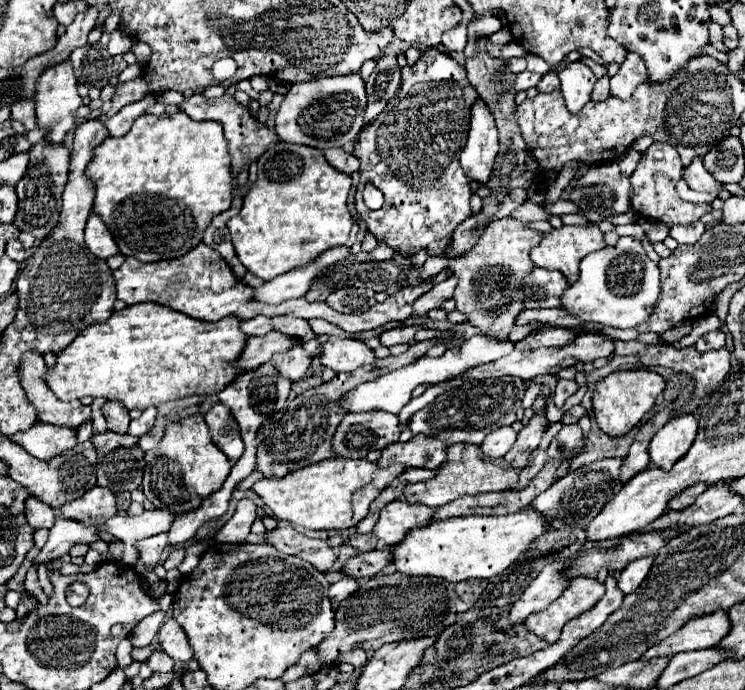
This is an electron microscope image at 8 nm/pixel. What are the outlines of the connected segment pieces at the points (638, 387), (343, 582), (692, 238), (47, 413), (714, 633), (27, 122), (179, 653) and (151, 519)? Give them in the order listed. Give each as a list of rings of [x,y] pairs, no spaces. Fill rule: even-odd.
[[[615,370],[599,380],[593,390],[593,412],[599,428],[609,436],[625,436],[655,406],[655,398],[665,390],[665,380],[651,370]]]
[[[343,576],[339,582],[331,584],[331,586],[329,586],[329,598],[331,598],[333,610],[339,606],[341,600],[345,600],[345,598],[351,596],[351,594],[355,594],[357,590],[359,590],[357,580],[353,580],[353,578],[349,578],[349,576]]]
[[[693,222],[693,224],[677,224],[669,230],[669,236],[675,238],[679,244],[695,244],[699,240],[699,236],[705,232],[705,224],[703,222]]]
[[[25,352],[23,360],[19,360],[19,382],[23,384],[29,402],[35,406],[37,418],[47,424],[79,428],[91,416],[91,408],[83,406],[79,400],[57,400],[57,396],[43,380],[45,372],[47,366],[43,362],[43,354],[39,352]]]
[[[715,610],[707,616],[697,616],[695,620],[689,620],[679,628],[675,634],[665,638],[663,642],[651,646],[641,660],[651,660],[651,658],[665,658],[665,656],[675,656],[679,652],[687,650],[701,650],[701,648],[711,648],[727,636],[727,612],[725,610]]]
[[[21,100],[21,102],[15,102],[11,106],[11,118],[13,120],[19,120],[25,130],[33,130],[37,124],[35,124],[35,102],[33,100]]]
[[[173,618],[165,620],[165,624],[161,626],[161,630],[157,634],[157,642],[159,642],[161,650],[165,654],[169,654],[173,660],[191,660],[193,658],[193,650],[187,642],[187,634]]]
[[[151,510],[151,512],[143,512],[141,516],[113,516],[105,522],[105,530],[109,534],[113,534],[115,538],[119,538],[121,542],[125,542],[125,548],[122,554],[121,562],[130,565],[139,558],[139,554],[135,551],[134,544],[137,540],[167,532],[171,528],[171,524],[175,522],[175,514],[167,512],[167,510]]]

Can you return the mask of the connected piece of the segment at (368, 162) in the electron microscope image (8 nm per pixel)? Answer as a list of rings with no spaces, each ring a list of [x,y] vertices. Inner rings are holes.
[[[437,48],[425,50],[421,58],[413,66],[405,66],[401,74],[401,86],[397,88],[397,94],[389,100],[387,108],[359,132],[351,152],[361,160],[361,184],[355,204],[369,232],[395,252],[413,256],[419,250],[429,250],[431,256],[441,256],[447,252],[451,232],[455,232],[455,228],[473,214],[469,206],[471,186],[459,166],[459,154],[467,140],[471,108],[477,102],[477,92],[471,88],[465,68]],[[367,182],[383,192],[383,208],[367,210],[363,202],[363,188]]]

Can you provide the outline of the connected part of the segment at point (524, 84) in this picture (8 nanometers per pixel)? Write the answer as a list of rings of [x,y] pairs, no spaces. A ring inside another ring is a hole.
[[[521,72],[521,74],[517,74],[517,80],[515,80],[515,90],[517,92],[521,92],[521,90],[527,90],[527,88],[531,88],[531,86],[537,86],[537,82],[541,80],[543,76],[541,74],[535,74],[535,72]]]

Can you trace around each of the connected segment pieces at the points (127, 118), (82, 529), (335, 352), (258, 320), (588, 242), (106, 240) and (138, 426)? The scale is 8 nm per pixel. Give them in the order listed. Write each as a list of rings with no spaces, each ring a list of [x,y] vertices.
[[[147,96],[139,102],[133,102],[133,104],[127,104],[123,106],[115,116],[111,116],[105,124],[107,124],[107,132],[109,136],[125,136],[129,132],[129,128],[133,126],[133,122],[145,114],[145,110],[149,106],[155,104],[155,96]]]
[[[61,512],[55,516],[55,526],[49,530],[49,540],[41,548],[39,556],[35,558],[35,566],[45,564],[47,560],[59,560],[63,554],[69,552],[69,548],[77,542],[89,544],[97,540],[97,528],[95,526],[85,526],[75,520],[65,520]]]
[[[331,336],[325,344],[321,344],[319,358],[325,368],[331,368],[335,372],[353,372],[363,364],[371,364],[375,360],[375,354],[365,346],[365,342]]]
[[[255,316],[251,320],[243,320],[241,322],[241,330],[247,336],[263,336],[263,334],[267,334],[267,332],[273,330],[271,318],[269,316]]]
[[[589,222],[587,226],[561,226],[561,228],[553,228],[551,232],[543,234],[541,242],[531,250],[531,260],[533,260],[533,264],[537,264],[541,268],[563,272],[567,282],[573,284],[579,278],[579,262],[587,254],[601,250],[603,246],[605,246],[603,232],[599,230],[599,226],[595,222]]]
[[[91,214],[89,220],[87,220],[87,226],[85,226],[85,244],[87,244],[87,248],[97,258],[103,258],[103,260],[119,252],[111,232],[107,230],[107,226],[103,224],[103,220],[97,214]]]
[[[153,406],[153,408],[147,408],[147,410],[143,410],[143,414],[137,418],[137,420],[131,420],[131,424],[129,424],[129,434],[131,436],[143,436],[143,434],[147,434],[149,430],[151,430],[151,426],[155,424],[155,414],[157,414],[157,408]]]

